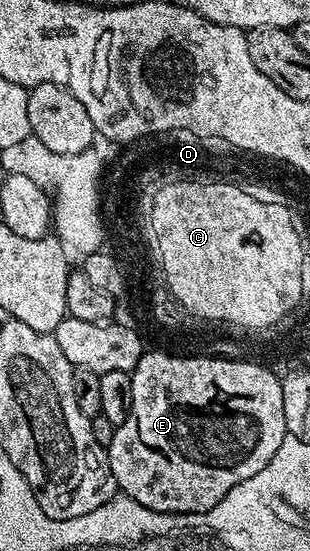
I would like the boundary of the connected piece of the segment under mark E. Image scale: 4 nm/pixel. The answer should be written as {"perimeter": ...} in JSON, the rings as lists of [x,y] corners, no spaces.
{"perimeter":[[[143,352],[140,363],[136,363],[132,379],[132,407],[128,411],[128,419],[120,423],[112,435],[112,443],[108,448],[112,475],[116,479],[119,490],[136,503],[148,507],[157,513],[206,513],[216,508],[220,499],[232,491],[244,479],[252,479],[263,467],[268,467],[272,455],[276,455],[280,443],[288,436],[284,423],[284,391],[282,377],[272,370],[265,369],[264,364],[245,360],[227,359],[225,357],[179,355],[173,357],[170,353]]]}

